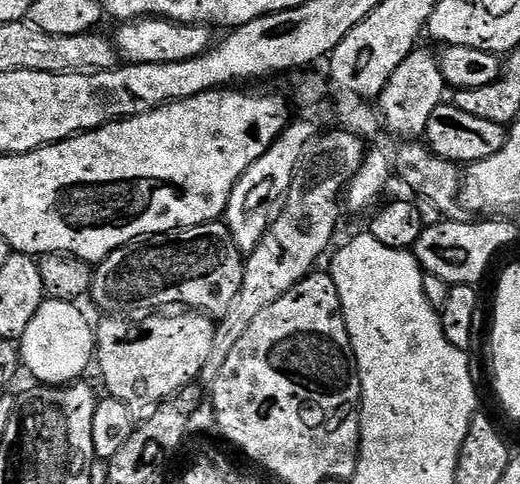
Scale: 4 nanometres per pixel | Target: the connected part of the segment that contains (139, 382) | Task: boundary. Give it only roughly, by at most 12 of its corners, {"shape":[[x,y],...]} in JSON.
{"shape":[[215,319],[96,326],[109,397],[149,411],[201,375]]}

